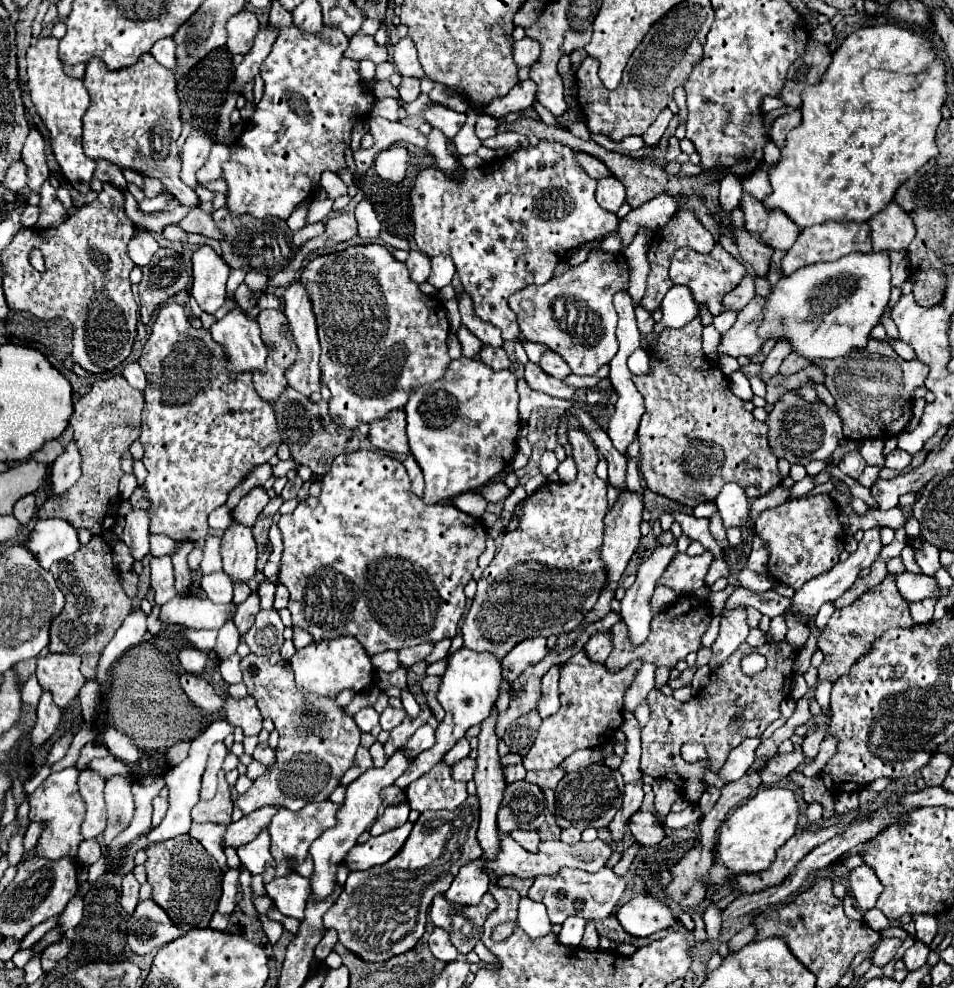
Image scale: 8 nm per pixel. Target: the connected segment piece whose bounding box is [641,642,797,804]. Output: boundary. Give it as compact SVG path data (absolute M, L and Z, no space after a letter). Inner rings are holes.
M787 642L771 644L771 646L759 646L751 648L749 644L741 644L729 658L719 666L719 670L711 672L709 684L697 692L695 698L689 702L677 702L673 696L665 696L661 690L653 688L647 696L651 706L651 720L641 730L643 738L643 756L641 756L641 772L649 774L653 778L665 778L671 780L679 792L689 800L691 804L697 804L701 794L707 790L705 782L705 766L709 764L709 770L719 772L725 764L729 752L741 744L745 738L761 736L765 728L781 716L779 704L789 696L791 682L793 682L793 660L797 658L797 650L791 648ZM757 652L767 658L767 666L763 672L755 676L745 676L741 672L739 662L751 654ZM687 740L703 742L709 754L709 760L705 764L687 764L681 758L681 746Z

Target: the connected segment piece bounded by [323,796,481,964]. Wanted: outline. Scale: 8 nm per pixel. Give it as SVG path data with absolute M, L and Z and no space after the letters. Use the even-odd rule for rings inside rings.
M467 796L453 812L423 812L403 848L389 862L349 874L343 892L323 916L325 926L335 928L339 942L363 962L377 964L411 950L425 932L425 914L433 898L451 886L461 866L481 856L477 828L477 796Z

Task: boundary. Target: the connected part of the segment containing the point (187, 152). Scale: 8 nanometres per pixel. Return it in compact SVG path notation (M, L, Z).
M193 130L185 144L183 144L183 150L181 150L181 160L183 160L183 170L179 174L179 178L195 188L197 186L197 178L195 178L195 172L205 164L209 152L211 152L211 146L213 146L213 140L201 132L201 130Z

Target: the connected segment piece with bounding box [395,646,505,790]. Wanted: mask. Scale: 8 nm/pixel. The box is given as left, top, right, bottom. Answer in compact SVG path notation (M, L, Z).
M463 646L463 648L447 654L445 660L447 660L447 668L441 676L441 684L439 684L439 692L437 692L437 700L445 710L445 718L441 720L439 728L435 730L435 746L431 746L431 750L425 750L423 754L419 754L413 760L413 764L405 770L405 774L401 778L397 778L395 786L399 786L401 790L405 790L421 774L431 770L437 762L441 762L443 756L455 746L457 740L461 740L465 736L465 732L471 726L481 724L491 714L491 710L495 708L495 702L499 700L499 692L501 692L505 678L503 678L503 664L495 658L495 654L473 652Z

